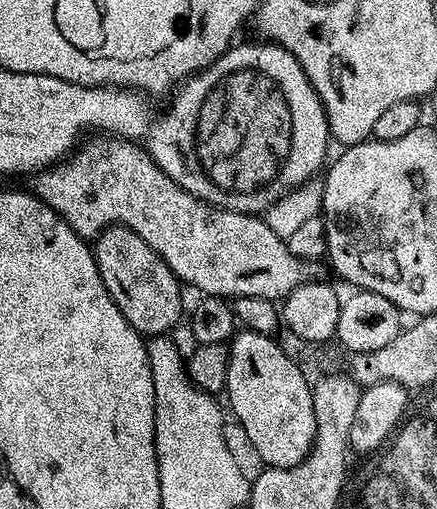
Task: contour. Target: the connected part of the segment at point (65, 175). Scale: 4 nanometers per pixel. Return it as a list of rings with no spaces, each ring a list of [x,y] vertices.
[[[99,134],[85,140],[65,161],[47,167],[33,176],[33,194],[44,201],[81,239],[93,241],[108,227],[115,225],[132,229],[172,269],[172,273],[183,284],[191,283],[206,297],[221,297],[233,301],[240,297],[260,297],[281,301],[307,282],[307,264],[293,255],[265,218],[225,211],[192,197],[176,181],[156,165],[156,161],[145,147],[128,139]]]

